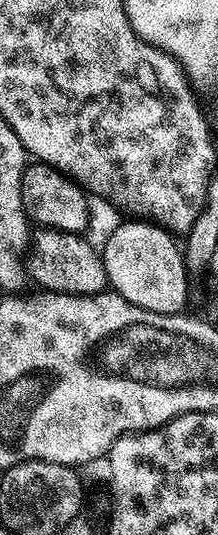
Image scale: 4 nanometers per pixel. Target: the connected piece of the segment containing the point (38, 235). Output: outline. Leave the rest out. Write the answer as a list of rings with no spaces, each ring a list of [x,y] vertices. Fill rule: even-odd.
[[[37,229],[32,232],[23,264],[25,274],[38,283],[41,291],[58,291],[60,295],[94,295],[106,290],[105,262],[98,248],[80,234],[71,231]]]

